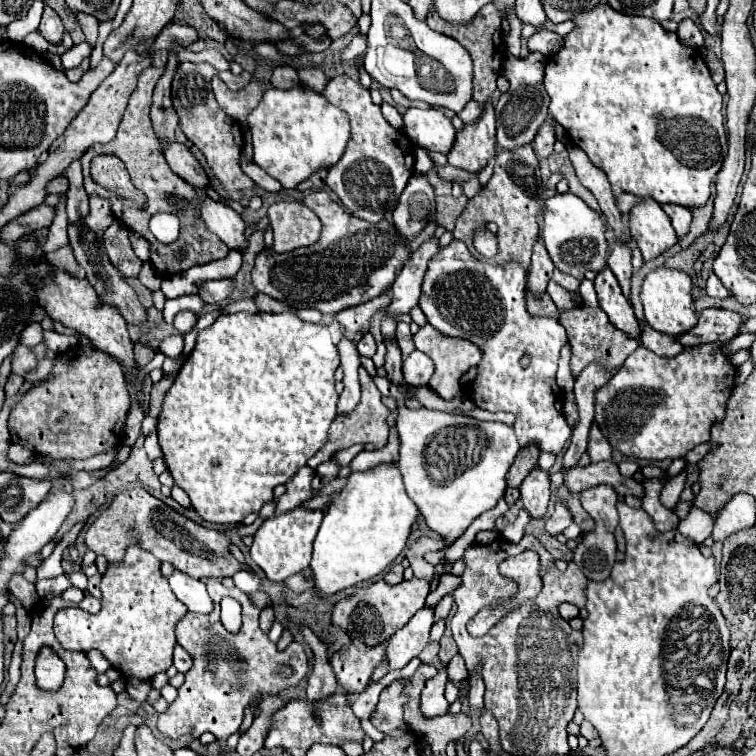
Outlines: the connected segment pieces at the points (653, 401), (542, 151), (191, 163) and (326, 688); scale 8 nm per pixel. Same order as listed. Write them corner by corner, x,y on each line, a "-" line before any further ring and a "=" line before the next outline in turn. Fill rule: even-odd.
705,343
697,347
685,347
675,357
657,357
645,347
639,347
631,353
623,367
611,377
611,383
605,383
597,391
595,403
595,421
601,427
603,435
625,457
663,461
679,459
695,445
709,441
709,431
725,415
727,399
735,387
737,369
731,363
731,355
723,351
723,343
=
549,117
533,141
535,155
539,159
547,159
553,153
553,145
555,145
555,121
=
173,141
165,149
165,159
167,159
171,171
177,173
181,179
185,179
195,189
203,189
205,191
211,185
207,173
203,171
203,167
199,165
199,161
195,161
195,157
191,155
191,151
185,145
=
301,625
299,631
313,651
313,669
307,675
307,699
311,699
311,701
325,699
327,695
331,695
339,689
337,679
335,679
335,671
329,663
327,645
307,625

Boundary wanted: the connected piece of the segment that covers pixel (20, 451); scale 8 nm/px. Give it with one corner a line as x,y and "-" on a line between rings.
11,445
7,449
7,459
11,459
11,463
17,463
17,465
25,465
25,463
31,463
35,459
33,451
29,451
27,447
23,445

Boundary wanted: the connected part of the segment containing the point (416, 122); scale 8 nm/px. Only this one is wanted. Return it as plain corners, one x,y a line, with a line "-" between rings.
407,109
403,115
405,133
417,143
431,151
439,151
447,155
455,143
455,127
443,115
443,111
429,109

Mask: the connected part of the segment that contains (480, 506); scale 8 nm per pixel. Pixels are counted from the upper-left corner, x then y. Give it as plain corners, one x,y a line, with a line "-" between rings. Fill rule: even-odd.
397,395
397,431
401,439
399,449
399,471
405,481
409,499
417,505
427,527
441,535
443,543
449,547
455,543
465,529
485,511
493,509
503,497
507,481
505,475
513,465
515,455
519,453
519,443
511,425
499,421
477,421
473,417
457,417
441,411
429,411
425,407
411,411
401,405
401,395

